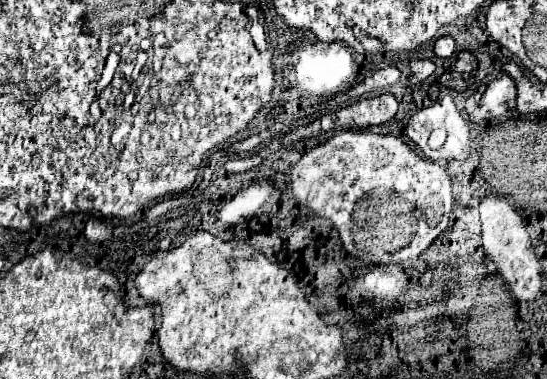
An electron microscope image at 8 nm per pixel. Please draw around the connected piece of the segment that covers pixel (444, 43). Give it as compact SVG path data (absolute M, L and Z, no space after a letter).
M442 36L436 44L434 44L434 54L438 58L450 58L454 52L454 38L452 36Z

